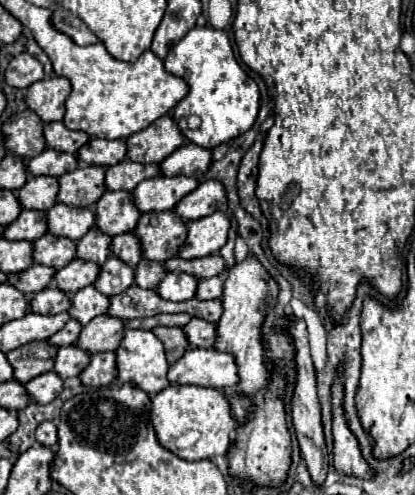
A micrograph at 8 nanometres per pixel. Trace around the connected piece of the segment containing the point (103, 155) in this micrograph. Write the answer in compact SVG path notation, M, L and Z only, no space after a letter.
M91 139L81 151L77 151L77 157L81 163L87 165L101 165L111 167L121 163L127 157L127 145L125 141L109 141L109 139Z

